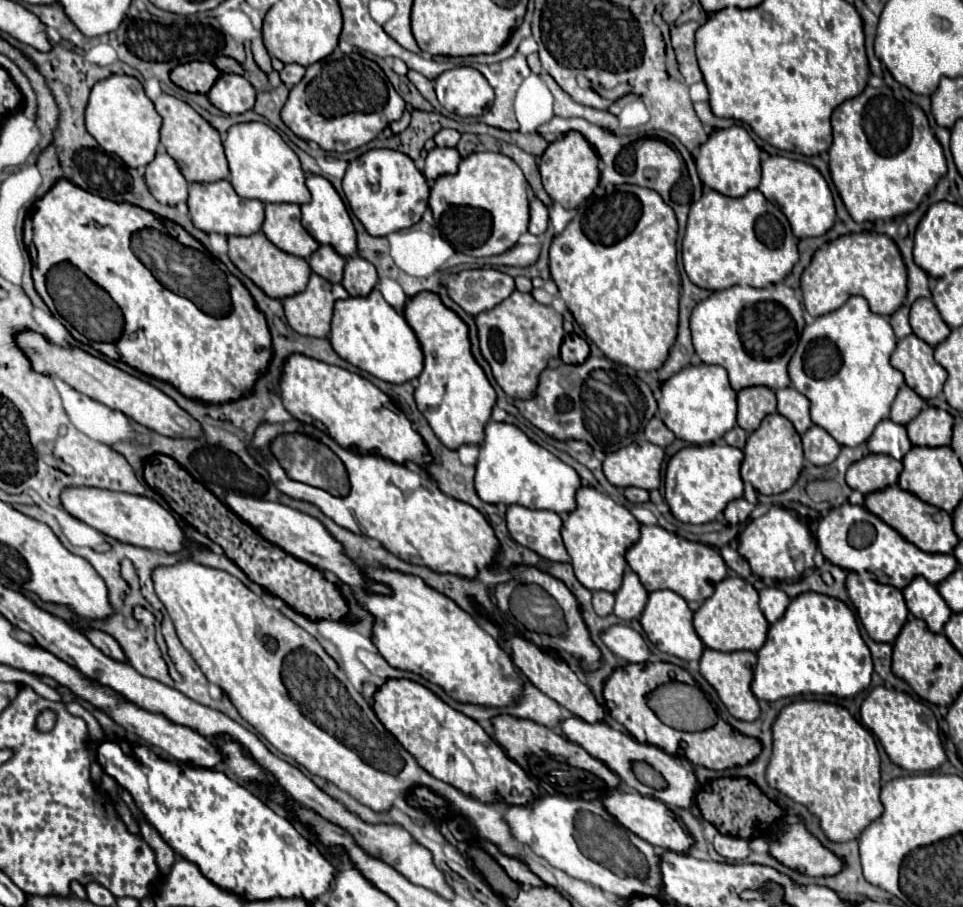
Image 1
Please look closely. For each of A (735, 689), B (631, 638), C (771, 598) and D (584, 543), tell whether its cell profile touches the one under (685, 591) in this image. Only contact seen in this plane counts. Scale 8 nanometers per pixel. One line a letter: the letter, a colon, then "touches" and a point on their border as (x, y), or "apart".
A: apart
B: apart
C: apart
D: touches (631, 546)

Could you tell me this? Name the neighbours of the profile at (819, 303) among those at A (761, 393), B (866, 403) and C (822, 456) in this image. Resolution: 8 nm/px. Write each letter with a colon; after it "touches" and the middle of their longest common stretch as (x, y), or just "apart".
A: apart
B: touches (847, 300)
C: apart

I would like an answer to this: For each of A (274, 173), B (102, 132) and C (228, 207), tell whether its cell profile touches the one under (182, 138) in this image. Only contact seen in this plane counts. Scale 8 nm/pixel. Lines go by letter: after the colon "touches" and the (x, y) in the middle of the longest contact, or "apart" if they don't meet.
A: touches (226, 159)
B: touches (161, 123)
C: touches (209, 182)

